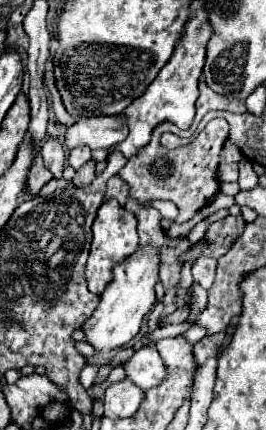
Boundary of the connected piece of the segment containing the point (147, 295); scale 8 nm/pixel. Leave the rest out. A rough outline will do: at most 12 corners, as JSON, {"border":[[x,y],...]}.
{"border":[[161,251],[113,267],[83,325],[97,351],[123,347],[157,299]]}

